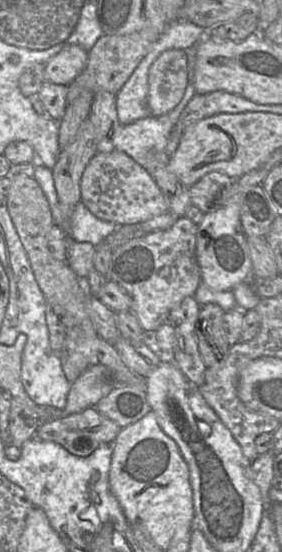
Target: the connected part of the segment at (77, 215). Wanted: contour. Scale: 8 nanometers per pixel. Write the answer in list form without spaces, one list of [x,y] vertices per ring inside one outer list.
[[[79,201],[70,217],[68,233],[77,242],[87,242],[93,246],[101,245],[104,240],[121,225],[97,218]]]

